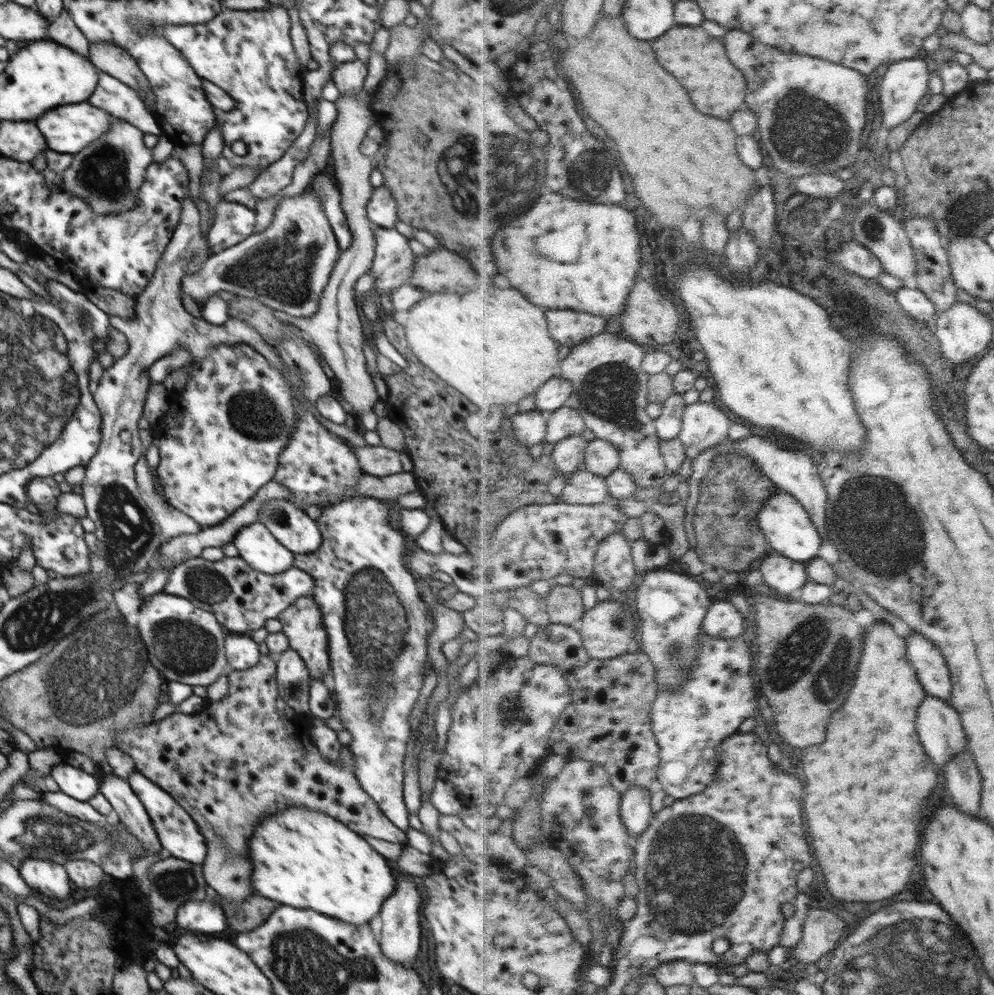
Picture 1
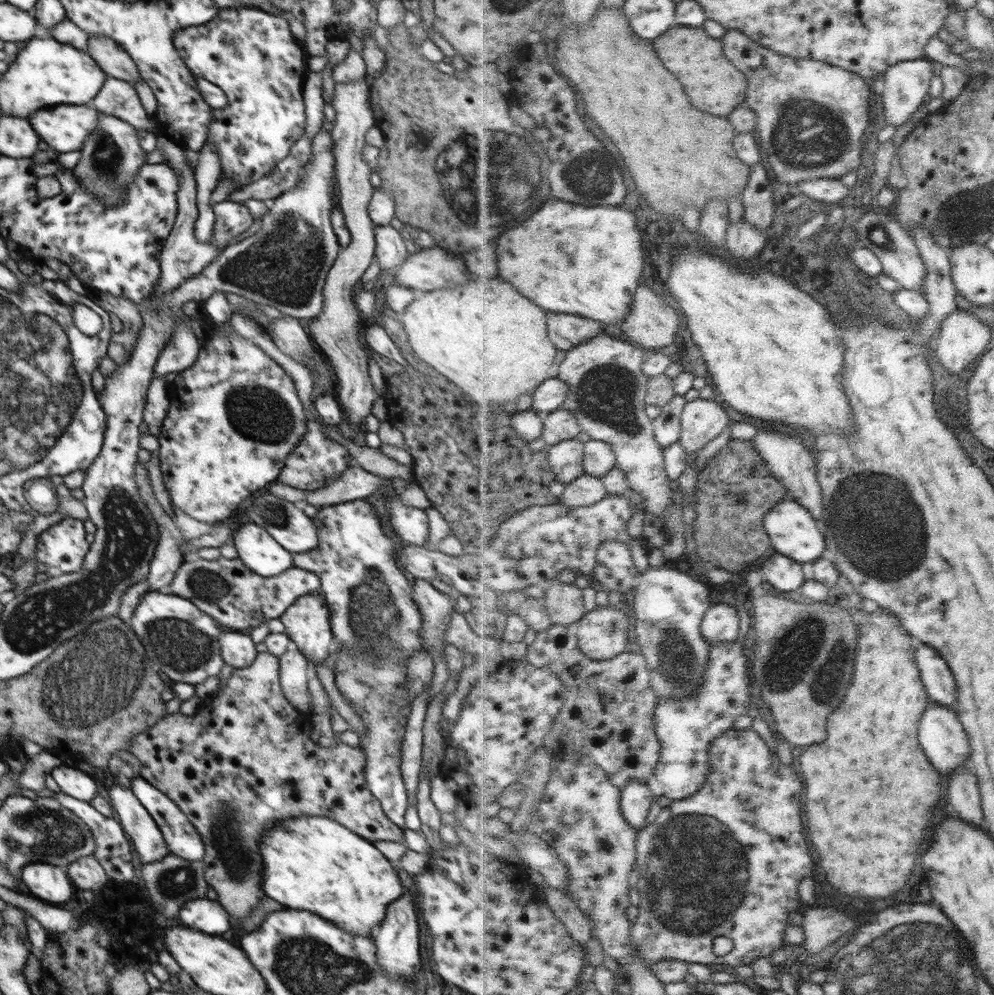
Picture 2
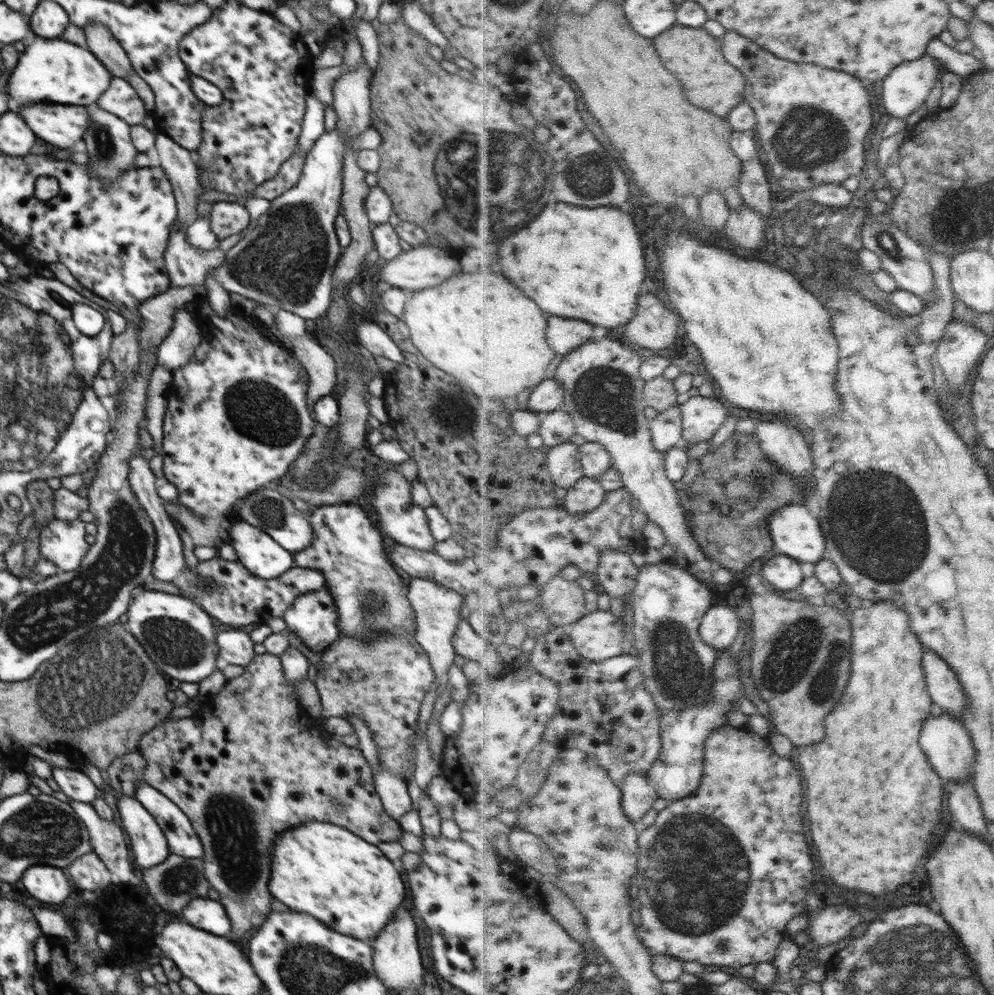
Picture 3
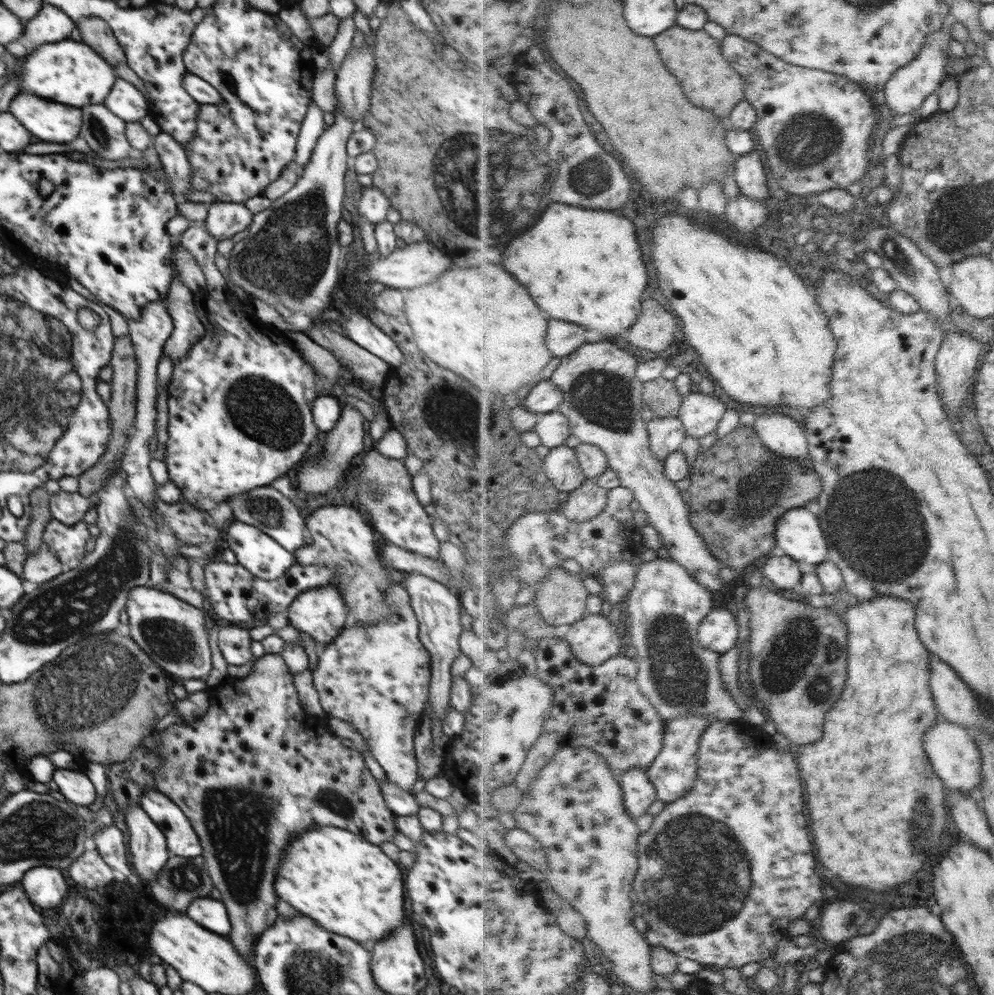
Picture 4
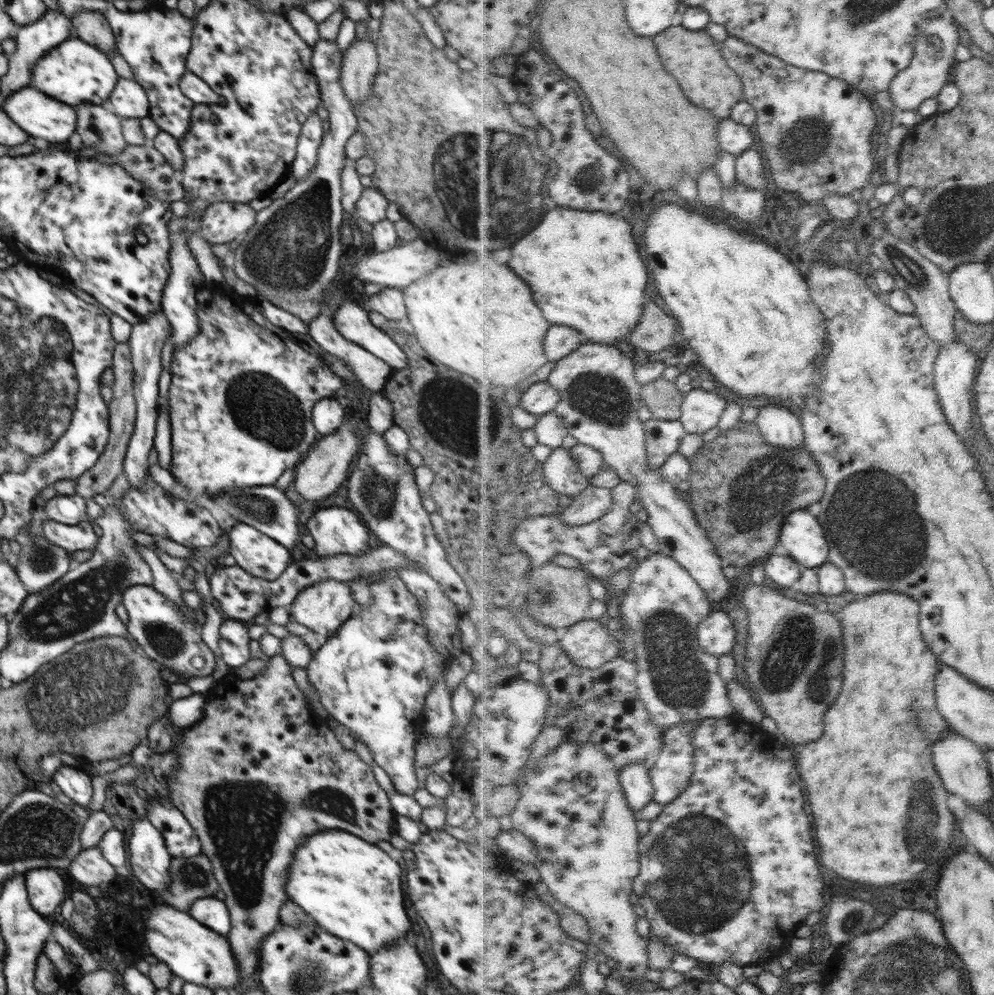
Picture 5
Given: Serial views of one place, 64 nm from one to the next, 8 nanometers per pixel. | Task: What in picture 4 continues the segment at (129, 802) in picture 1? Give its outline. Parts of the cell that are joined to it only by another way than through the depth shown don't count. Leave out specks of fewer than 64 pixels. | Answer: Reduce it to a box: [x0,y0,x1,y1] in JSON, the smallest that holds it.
[124,804,170,885]

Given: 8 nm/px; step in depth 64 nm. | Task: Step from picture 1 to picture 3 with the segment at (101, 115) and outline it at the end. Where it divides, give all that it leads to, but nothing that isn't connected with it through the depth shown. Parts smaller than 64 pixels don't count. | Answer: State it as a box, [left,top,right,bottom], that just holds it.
[16,104,90,150]

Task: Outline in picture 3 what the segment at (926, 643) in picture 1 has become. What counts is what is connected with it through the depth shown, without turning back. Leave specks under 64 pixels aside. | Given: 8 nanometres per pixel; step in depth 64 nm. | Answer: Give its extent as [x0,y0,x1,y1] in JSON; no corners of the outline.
[922,650,968,721]

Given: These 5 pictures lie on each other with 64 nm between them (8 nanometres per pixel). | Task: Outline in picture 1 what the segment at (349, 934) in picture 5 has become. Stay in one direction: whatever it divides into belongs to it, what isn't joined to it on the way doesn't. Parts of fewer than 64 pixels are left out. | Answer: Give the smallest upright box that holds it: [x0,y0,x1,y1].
[248,808,394,925]

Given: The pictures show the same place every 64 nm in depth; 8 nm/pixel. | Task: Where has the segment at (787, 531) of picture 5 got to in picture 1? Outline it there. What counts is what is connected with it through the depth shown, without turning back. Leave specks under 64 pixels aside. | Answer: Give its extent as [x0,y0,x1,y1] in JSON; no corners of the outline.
[758,489,825,562]

